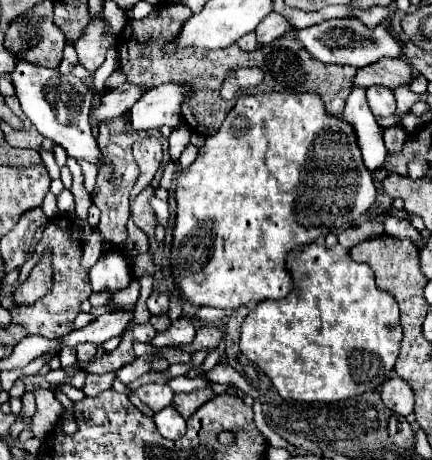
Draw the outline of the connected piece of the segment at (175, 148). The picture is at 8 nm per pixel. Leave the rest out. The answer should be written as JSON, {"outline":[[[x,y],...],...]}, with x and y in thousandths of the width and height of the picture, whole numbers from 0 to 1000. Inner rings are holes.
{"outline":[[[417,272],[417,276],[407,276],[403,285],[398,285],[398,293],[394,293],[394,341],[407,350],[412,341],[417,341],[417,333],[421,333],[421,324],[435,315],[435,307],[440,307],[440,280],[431,280],[431,272]]]}

